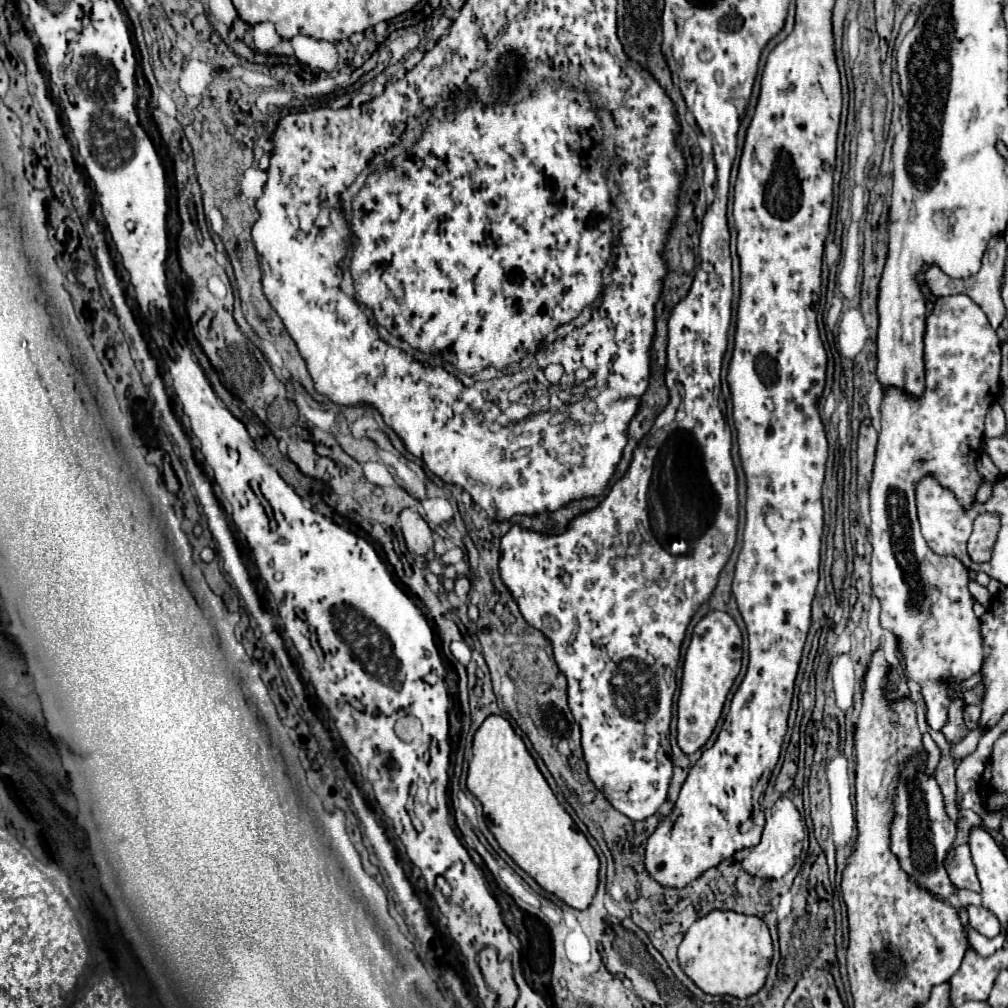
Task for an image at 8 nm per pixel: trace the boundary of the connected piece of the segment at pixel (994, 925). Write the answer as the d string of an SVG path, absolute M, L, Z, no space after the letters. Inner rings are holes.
M970 907L968 909L968 917L970 917L970 927L974 931L982 933L984 937L996 937L1000 933L1000 923L988 909Z

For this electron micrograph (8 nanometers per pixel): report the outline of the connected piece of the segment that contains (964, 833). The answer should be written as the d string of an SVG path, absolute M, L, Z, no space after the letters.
M960 809L960 811L958 811L958 821L956 821L958 833L956 833L954 843L966 843L970 829L972 829L972 827L978 827L978 825L982 825L982 819L980 819L974 811L970 811L970 809Z

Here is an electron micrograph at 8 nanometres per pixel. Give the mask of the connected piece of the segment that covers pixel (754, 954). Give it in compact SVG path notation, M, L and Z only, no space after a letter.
M712 911L698 919L678 947L682 971L708 995L732 995L746 999L756 995L768 977L772 961L772 939L766 923L758 917L734 911Z

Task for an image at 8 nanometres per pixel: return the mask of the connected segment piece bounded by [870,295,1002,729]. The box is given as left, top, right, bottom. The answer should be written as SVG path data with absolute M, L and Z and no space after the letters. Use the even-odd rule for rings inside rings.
M966 295L940 297L934 303L934 313L926 319L924 335L926 361L926 391L922 399L910 401L898 389L888 389L882 399L882 429L874 461L874 477L870 485L870 541L872 541L872 591L882 603L880 625L898 637L906 657L906 673L920 685L928 705L928 725L942 729L948 719L948 687L970 679L982 667L982 637L980 623L972 611L972 595L968 591L968 569L952 555L934 553L922 533L916 517L916 485L922 477L932 475L944 489L950 489L962 509L970 509L980 487L976 461L982 455L984 417L988 407L1002 391L1000 383L1000 339L990 327L984 311Z

